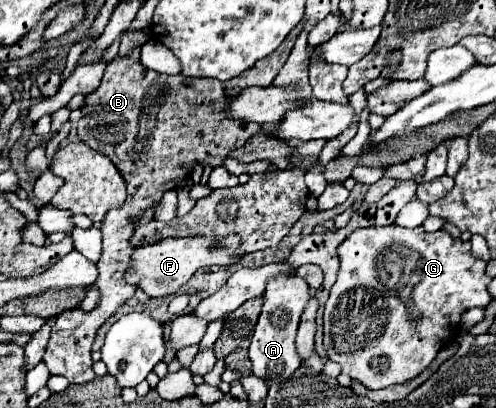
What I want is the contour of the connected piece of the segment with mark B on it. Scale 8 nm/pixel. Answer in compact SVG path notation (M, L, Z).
M302 25L290 31L286 41L282 41L274 53L258 61L254 67L250 67L250 71L226 81L224 85L214 79L192 79L150 71L140 63L140 47L132 49L126 57L114 57L106 67L102 87L98 87L94 93L88 93L86 103L80 107L82 119L78 121L78 137L90 149L110 157L110 161L126 177L128 197L120 209L112 209L102 221L102 259L96 263L100 277L94 283L94 287L100 291L98 305L92 311L68 309L52 321L52 335L44 353L44 363L52 375L62 375L70 383L88 383L96 377L92 371L90 351L96 331L136 291L136 285L128 285L124 281L124 269L128 267L134 249L128 243L134 233L130 221L160 201L164 191L176 189L182 181L186 181L196 165L222 165L234 147L238 149L246 145L246 141L262 129L258 123L224 117L224 113L218 111L218 105L224 105L220 103L224 101L220 97L224 97L224 87L226 91L230 89L232 95L252 85L268 87L288 59L300 29Z

